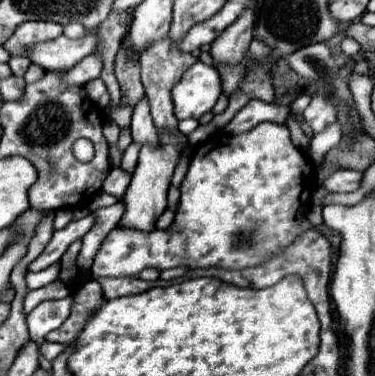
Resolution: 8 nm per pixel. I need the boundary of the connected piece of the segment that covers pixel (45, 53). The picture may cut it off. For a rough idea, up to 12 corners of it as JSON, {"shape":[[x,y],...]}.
{"shape":[[96,30],[80,40],[58,36],[28,50],[30,62],[68,70],[94,52]]}

